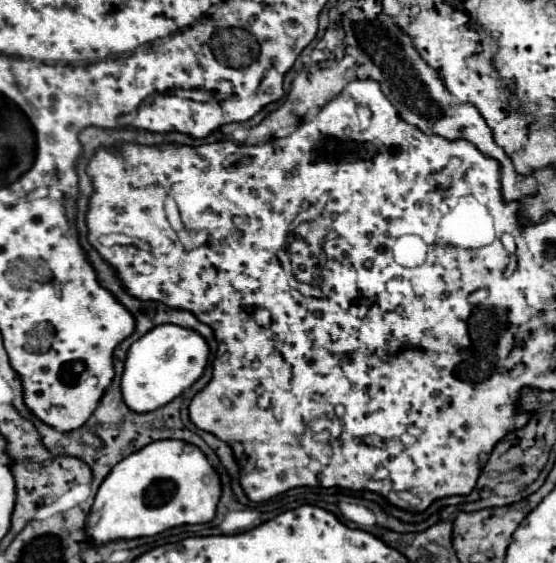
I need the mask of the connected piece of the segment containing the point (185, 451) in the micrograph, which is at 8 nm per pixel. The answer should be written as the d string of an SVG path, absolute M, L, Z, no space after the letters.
M157 440L123 458L103 480L87 516L87 534L93 538L95 546L101 546L119 538L155 536L167 528L183 524L205 524L215 518L219 498L221 478L197 446L183 440Z

